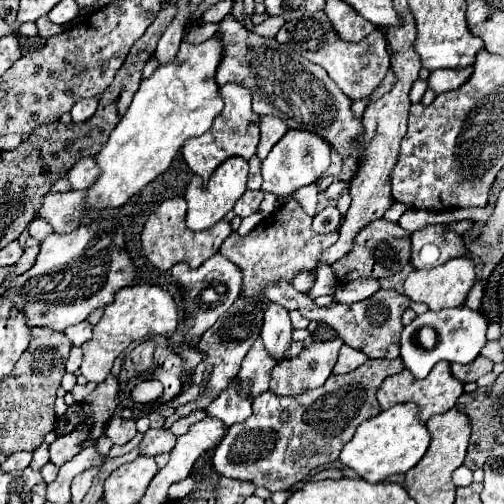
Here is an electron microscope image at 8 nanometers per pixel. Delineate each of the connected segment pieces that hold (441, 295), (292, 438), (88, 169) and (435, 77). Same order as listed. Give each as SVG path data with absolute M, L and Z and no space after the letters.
M450 258L446 264L430 270L412 270L404 280L404 294L414 302L428 304L430 310L442 310L450 306L462 306L472 284L476 280L474 262L468 258Z
M400 358L366 360L356 370L344 376L332 374L324 386L300 396L278 396L268 390L262 392L252 398L252 416L230 426L224 442L214 450L214 470L220 476L248 480L272 492L288 490L314 468L332 464L356 428L364 420L380 414L376 390L384 378L402 370L404 364Z
M80 158L70 170L68 170L68 182L72 190L86 190L96 178L96 164L92 158Z
M472 66L466 68L466 70L436 70L436 72L430 72L430 78L428 78L428 88L434 92L434 94L440 94L440 92L448 92L448 90L456 90L458 86L462 86L472 74Z

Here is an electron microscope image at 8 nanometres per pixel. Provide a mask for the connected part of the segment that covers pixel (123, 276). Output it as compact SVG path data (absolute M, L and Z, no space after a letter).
M108 218L108 220L98 220L86 226L82 224L80 228L76 228L76 232L70 232L70 234L56 234L56 232L50 234L40 244L40 252L32 268L20 276L14 276L10 280L10 286L2 294L2 298L12 300L12 312L26 314L26 324L30 328L42 326L56 332L64 332L68 326L86 320L86 316L92 310L104 308L106 304L110 304L114 300L114 294L120 288L130 286L134 280L136 280L136 272L130 262L130 256L124 250L124 232L114 220Z

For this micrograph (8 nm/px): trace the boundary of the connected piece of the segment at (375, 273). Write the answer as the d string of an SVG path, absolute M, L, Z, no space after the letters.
M384 218L368 224L356 238L352 250L340 258L332 270L340 284L352 282L356 278L388 278L400 272L410 262L410 232L406 232L400 224L388 222Z

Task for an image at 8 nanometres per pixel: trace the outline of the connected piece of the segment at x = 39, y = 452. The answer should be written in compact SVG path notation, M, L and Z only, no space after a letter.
M42 444L42 446L38 446L38 448L32 452L32 462L30 462L30 466L38 470L38 468L42 468L48 460L50 460L50 458L48 458L48 446Z

